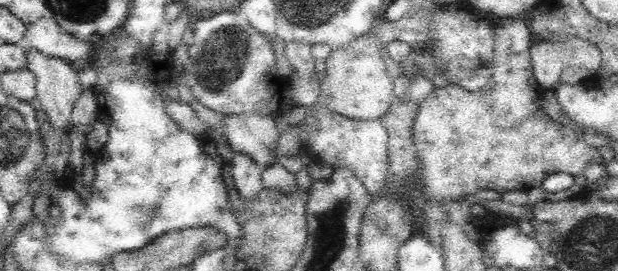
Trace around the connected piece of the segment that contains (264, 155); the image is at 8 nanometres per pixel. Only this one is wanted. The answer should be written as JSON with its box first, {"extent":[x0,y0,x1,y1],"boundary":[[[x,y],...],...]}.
{"extent":[225,112,280,165],"boundary":[[[257,112],[227,116],[225,132],[234,152],[246,153],[256,164],[273,165],[280,133],[272,116]]]}

